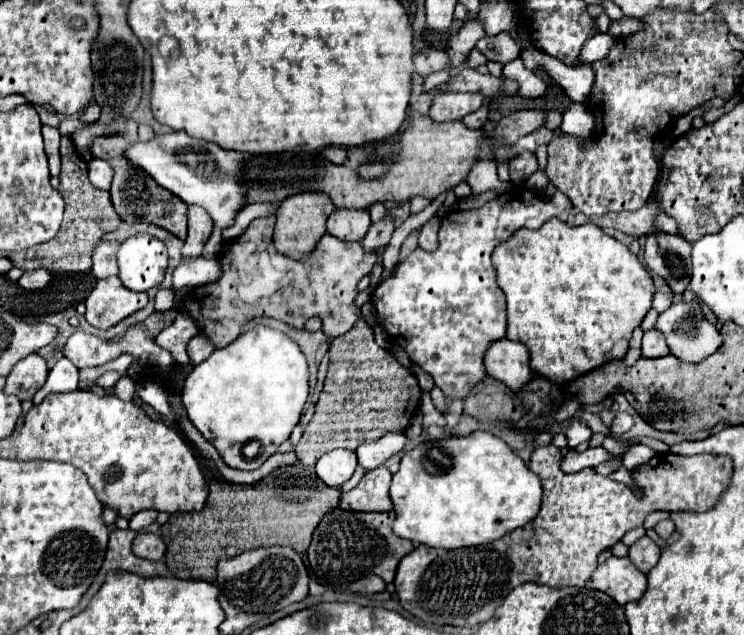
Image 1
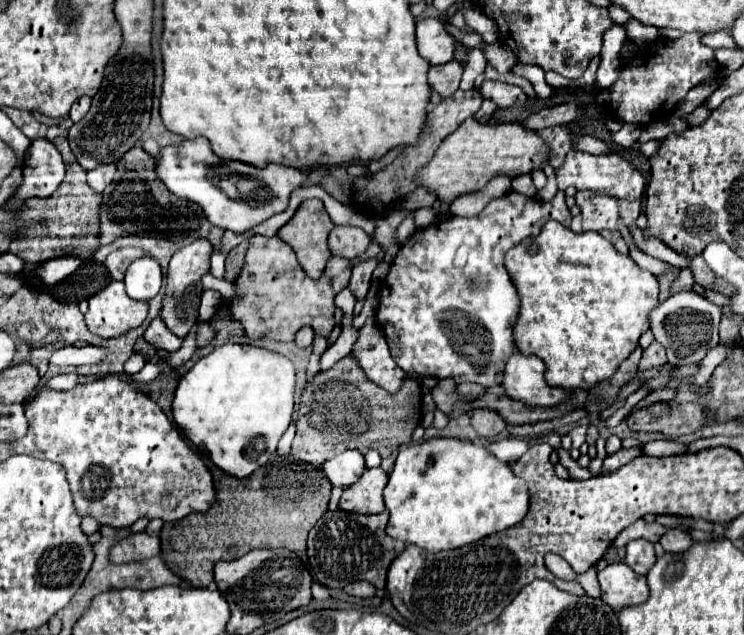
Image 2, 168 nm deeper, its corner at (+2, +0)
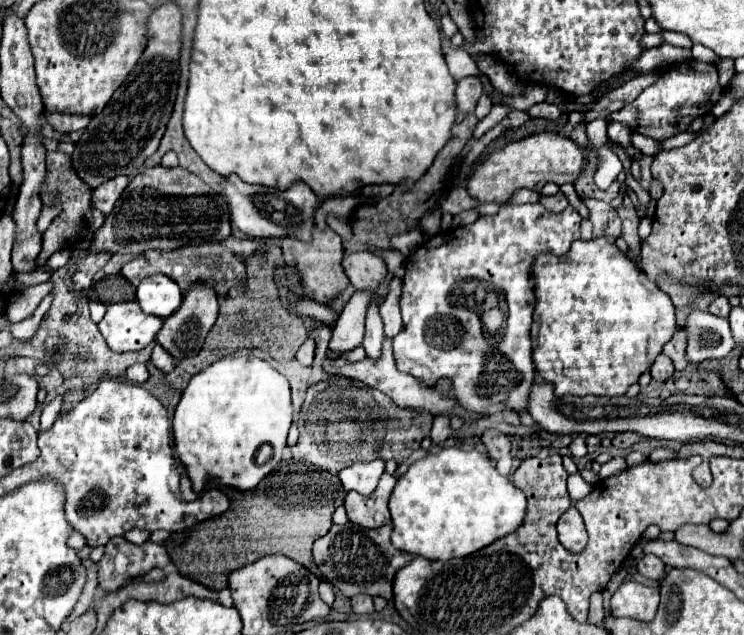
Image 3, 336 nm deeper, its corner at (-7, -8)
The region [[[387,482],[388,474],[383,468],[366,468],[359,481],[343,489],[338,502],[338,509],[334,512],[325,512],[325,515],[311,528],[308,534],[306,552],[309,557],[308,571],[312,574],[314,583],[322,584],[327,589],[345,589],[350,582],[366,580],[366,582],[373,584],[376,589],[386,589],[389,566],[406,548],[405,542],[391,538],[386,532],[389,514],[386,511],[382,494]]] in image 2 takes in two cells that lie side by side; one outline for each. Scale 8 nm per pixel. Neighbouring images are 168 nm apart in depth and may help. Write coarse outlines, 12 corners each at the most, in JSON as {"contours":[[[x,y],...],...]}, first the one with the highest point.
{"contours":[[[366,468],[343,489],[338,509],[358,515],[385,512],[388,474]],[[388,511],[325,512],[307,539],[314,583],[386,589],[406,548]]]}

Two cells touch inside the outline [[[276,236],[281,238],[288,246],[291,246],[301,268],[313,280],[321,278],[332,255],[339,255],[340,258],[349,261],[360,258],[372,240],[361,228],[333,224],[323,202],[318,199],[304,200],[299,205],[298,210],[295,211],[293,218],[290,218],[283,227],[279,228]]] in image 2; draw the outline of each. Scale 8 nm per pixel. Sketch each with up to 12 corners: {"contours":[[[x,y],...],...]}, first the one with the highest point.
{"contours":[[[307,199],[276,236],[305,274],[321,278],[335,226],[321,200]],[[336,225],[328,236],[332,255],[351,261],[371,240],[361,228]]]}

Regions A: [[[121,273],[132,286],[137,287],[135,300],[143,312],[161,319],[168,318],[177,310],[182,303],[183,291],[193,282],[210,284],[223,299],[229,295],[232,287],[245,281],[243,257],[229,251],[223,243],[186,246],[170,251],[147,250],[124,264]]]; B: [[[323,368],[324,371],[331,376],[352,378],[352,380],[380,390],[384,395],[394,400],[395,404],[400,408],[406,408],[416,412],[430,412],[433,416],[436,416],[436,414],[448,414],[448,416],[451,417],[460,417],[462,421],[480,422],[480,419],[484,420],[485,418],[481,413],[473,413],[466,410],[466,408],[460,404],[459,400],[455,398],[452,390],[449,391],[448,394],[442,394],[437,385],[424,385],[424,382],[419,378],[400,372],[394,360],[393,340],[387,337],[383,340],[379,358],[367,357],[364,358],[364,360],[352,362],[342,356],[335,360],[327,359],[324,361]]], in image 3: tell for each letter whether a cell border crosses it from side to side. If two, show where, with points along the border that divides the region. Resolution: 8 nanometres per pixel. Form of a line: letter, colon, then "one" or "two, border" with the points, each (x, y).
A: two, border (137, 287), (146, 275), (161, 272), (167, 275), (182, 291)
B: one

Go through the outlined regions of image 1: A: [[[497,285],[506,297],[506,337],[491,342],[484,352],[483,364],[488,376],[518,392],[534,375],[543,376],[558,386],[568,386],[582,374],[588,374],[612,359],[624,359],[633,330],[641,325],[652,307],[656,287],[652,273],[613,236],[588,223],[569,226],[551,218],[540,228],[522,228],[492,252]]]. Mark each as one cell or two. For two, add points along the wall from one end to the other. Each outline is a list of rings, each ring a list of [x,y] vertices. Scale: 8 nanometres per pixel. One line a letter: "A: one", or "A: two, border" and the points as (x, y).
A: two, border (505, 337), (519, 341), (526, 348), (529, 356), (528, 365), (535, 373)

